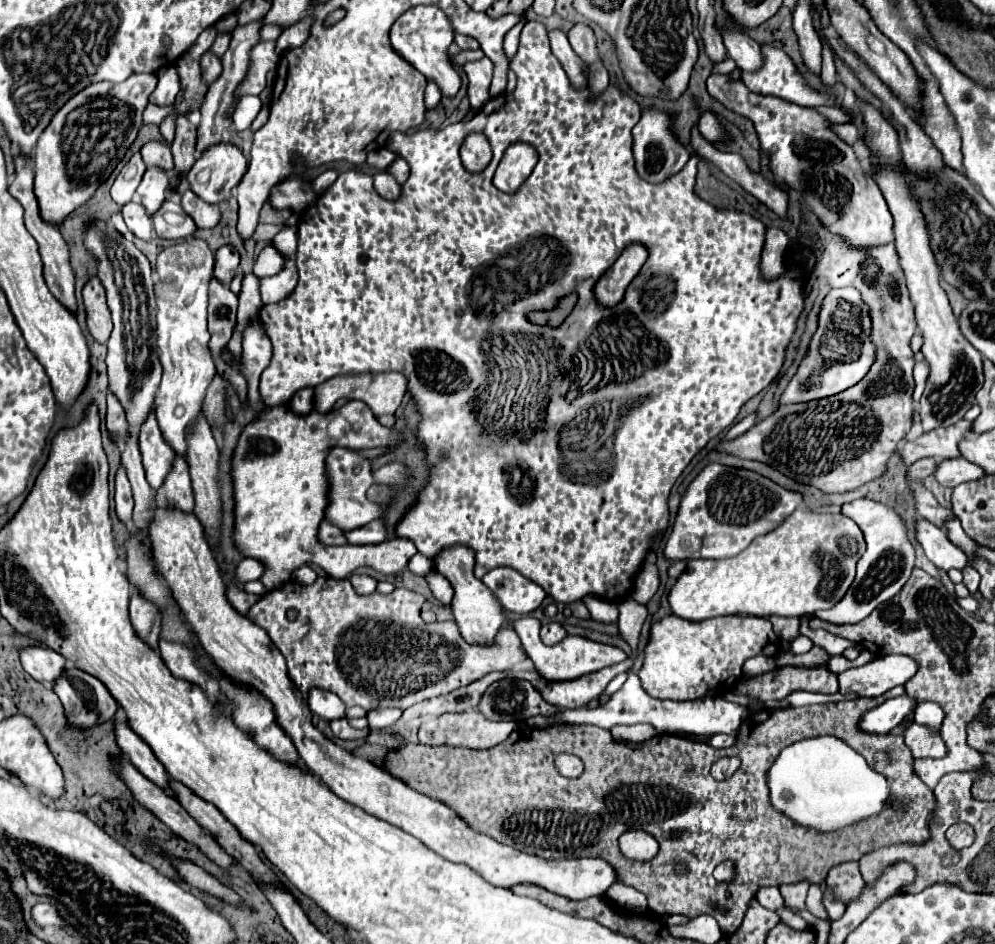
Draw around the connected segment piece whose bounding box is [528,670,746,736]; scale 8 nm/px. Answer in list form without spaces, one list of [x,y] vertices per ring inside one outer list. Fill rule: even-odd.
[[[628,670],[628,680],[624,683],[618,692],[610,696],[610,700],[606,704],[598,705],[596,708],[578,708],[560,711],[556,716],[534,718],[528,720],[530,726],[550,726],[552,724],[594,724],[600,728],[614,728],[620,724],[650,724],[654,726],[658,732],[672,732],[678,734],[680,730],[684,732],[694,732],[694,734],[730,734],[736,736],[738,728],[742,724],[742,720],[746,718],[746,708],[740,704],[732,704],[724,698],[698,698],[698,700],[690,700],[690,702],[674,702],[674,700],[660,700],[660,698],[652,698],[646,690],[642,690],[642,682],[640,678]]]

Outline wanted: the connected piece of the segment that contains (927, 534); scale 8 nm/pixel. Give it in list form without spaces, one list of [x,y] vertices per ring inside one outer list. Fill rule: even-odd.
[[[926,518],[916,520],[916,540],[924,548],[924,554],[928,556],[928,560],[934,562],[938,568],[962,570],[966,566],[964,552],[958,546],[954,546],[946,538],[946,534]]]

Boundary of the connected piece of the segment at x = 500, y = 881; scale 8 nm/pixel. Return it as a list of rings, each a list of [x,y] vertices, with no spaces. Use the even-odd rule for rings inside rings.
[[[154,508],[154,518],[148,526],[148,534],[154,548],[154,560],[162,578],[168,582],[174,600],[178,602],[186,622],[194,630],[198,642],[212,656],[212,660],[228,672],[238,684],[248,684],[258,688],[274,704],[274,714],[278,724],[294,740],[296,750],[310,772],[322,778],[322,782],[342,800],[362,808],[364,812],[402,828],[404,832],[418,838],[438,856],[450,862],[466,864],[478,872],[486,882],[502,888],[512,888],[516,884],[534,884],[570,900],[584,900],[590,896],[602,896],[604,890],[616,882],[616,872],[606,860],[598,858],[578,858],[578,860],[544,860],[538,856],[522,854],[510,846],[498,844],[488,836],[472,832],[454,810],[446,808],[438,800],[430,800],[420,792],[406,788],[398,778],[390,776],[386,770],[374,766],[372,762],[350,754],[348,750],[336,746],[332,740],[324,738],[318,728],[312,726],[312,714],[308,704],[298,696],[298,690],[290,684],[286,676],[286,660],[274,648],[272,640],[262,628],[246,620],[240,612],[232,608],[226,598],[226,584],[220,566],[210,550],[204,534],[204,526],[194,514],[186,514],[178,508]]]

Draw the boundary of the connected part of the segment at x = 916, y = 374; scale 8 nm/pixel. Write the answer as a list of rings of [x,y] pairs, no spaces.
[[[918,362],[914,366],[913,377],[916,380],[916,388],[914,388],[914,394],[912,394],[914,408],[918,409],[920,402],[920,394],[924,390],[924,384],[926,384],[926,376],[928,376],[928,368],[926,368],[926,362]]]

